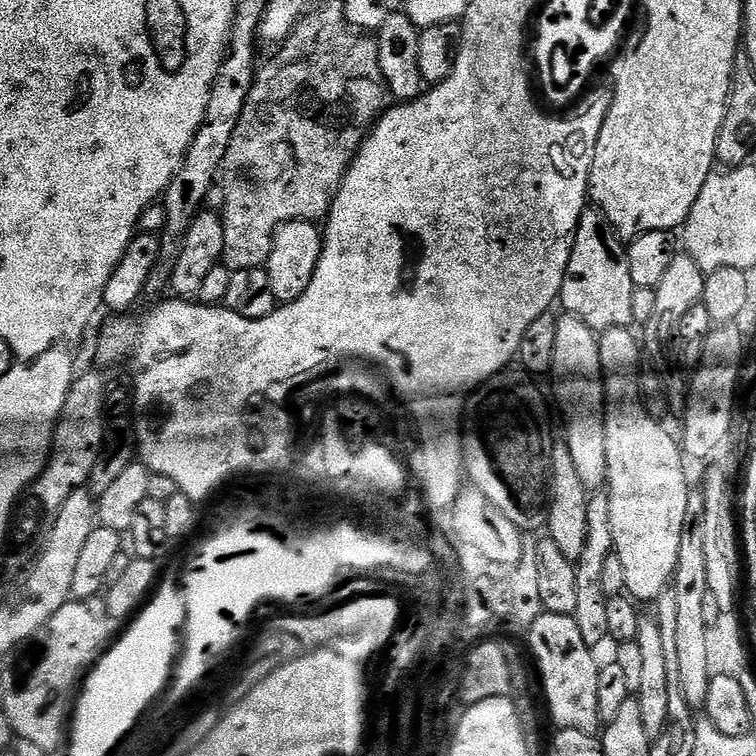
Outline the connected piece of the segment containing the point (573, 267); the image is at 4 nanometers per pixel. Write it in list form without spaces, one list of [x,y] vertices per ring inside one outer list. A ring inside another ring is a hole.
[[[585,207],[578,222],[574,246],[570,250],[570,262],[566,266],[566,278],[562,282],[559,307],[564,307],[563,311],[567,315],[582,318],[582,322],[586,322],[586,326],[590,326],[597,334],[611,328],[626,328],[633,323],[635,289],[636,285],[630,278],[630,262],[625,241],[617,236],[612,223],[600,213],[599,208]]]

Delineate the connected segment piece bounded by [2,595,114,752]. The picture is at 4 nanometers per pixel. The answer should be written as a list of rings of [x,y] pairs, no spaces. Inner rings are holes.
[[[103,595],[91,596],[85,600],[71,599],[62,606],[62,610],[58,610],[49,618],[38,636],[38,641],[40,640],[44,649],[40,652],[40,661],[35,661],[34,664],[36,676],[32,676],[28,688],[20,688],[20,692],[12,692],[12,696],[2,696],[2,711],[6,718],[10,718],[12,731],[19,739],[21,736],[26,743],[33,744],[44,752],[52,752],[60,743],[65,743],[66,729],[78,699],[78,689],[109,647],[113,639],[112,628],[114,622],[108,617]]]

